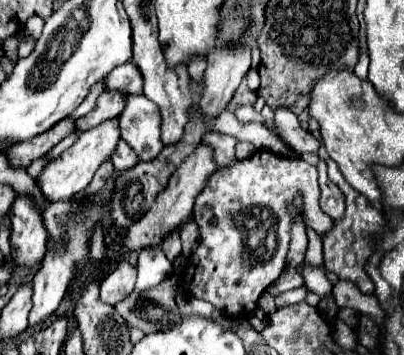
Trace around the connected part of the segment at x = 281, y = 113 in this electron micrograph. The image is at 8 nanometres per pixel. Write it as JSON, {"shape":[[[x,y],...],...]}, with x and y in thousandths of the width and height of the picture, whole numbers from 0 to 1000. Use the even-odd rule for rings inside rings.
{"shape":[[[686,301],[676,318],[681,318],[676,341],[681,341],[681,363],[691,369],[691,386],[725,425],[755,431],[755,425],[785,425],[790,420],[790,397],[770,375],[745,363],[730,318],[715,318],[715,307],[700,307],[700,301]]]}

